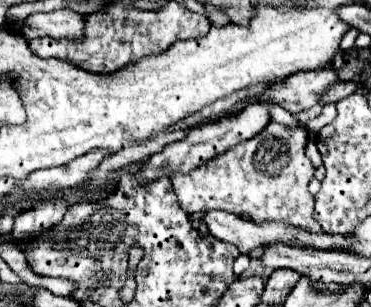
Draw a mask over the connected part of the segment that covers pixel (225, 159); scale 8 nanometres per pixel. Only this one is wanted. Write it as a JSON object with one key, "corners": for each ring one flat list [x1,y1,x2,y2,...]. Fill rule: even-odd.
{"corners":[[270,122,258,136,252,140,246,140,230,150,226,150,220,156,214,156,214,160,204,162,202,166,194,168,192,172,174,172,170,176,172,188,178,196,178,204,186,214,196,214,196,212,206,212,206,210,226,210,236,216,248,214,252,222,262,224,262,222,284,222,288,226,322,234,322,226,314,218,314,196,308,192,308,184,314,178,314,166,304,154,304,146,308,140,308,132,302,126,296,128,286,128,276,122]]}

